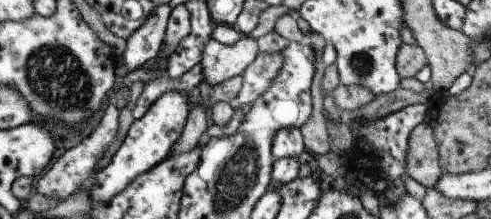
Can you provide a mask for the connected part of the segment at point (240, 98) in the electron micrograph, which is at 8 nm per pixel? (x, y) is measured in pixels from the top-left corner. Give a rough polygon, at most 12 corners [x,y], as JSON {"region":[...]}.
{"region":[[260,52],[241,75],[233,108],[248,106],[279,74],[280,52]]}

